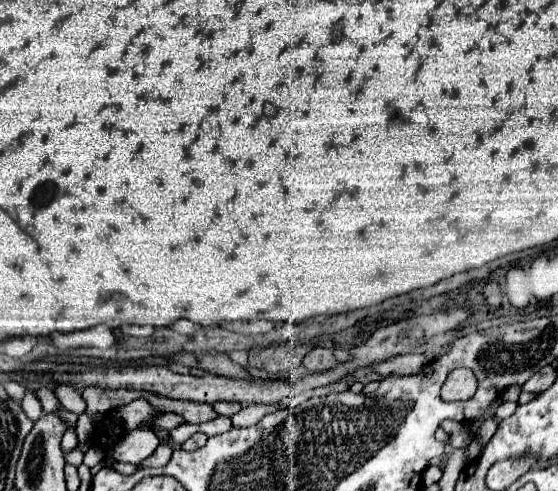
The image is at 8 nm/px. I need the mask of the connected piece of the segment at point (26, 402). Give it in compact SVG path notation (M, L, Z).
M31 391L25 393L25 399L23 399L23 411L25 411L25 415L27 415L31 421L37 421L37 419L41 417L41 413L43 413L39 399L37 399Z

